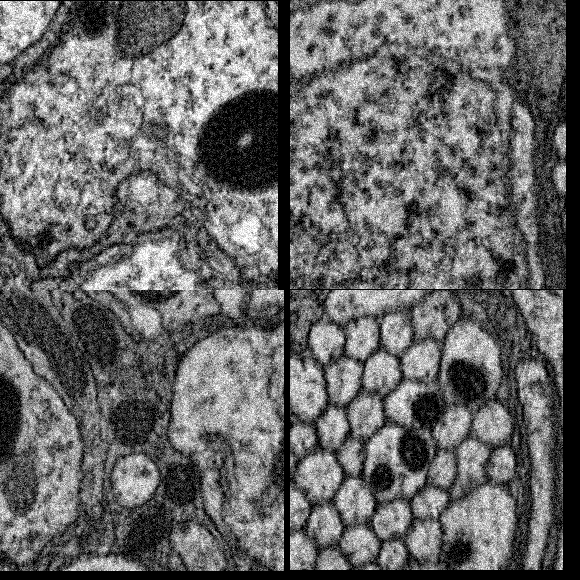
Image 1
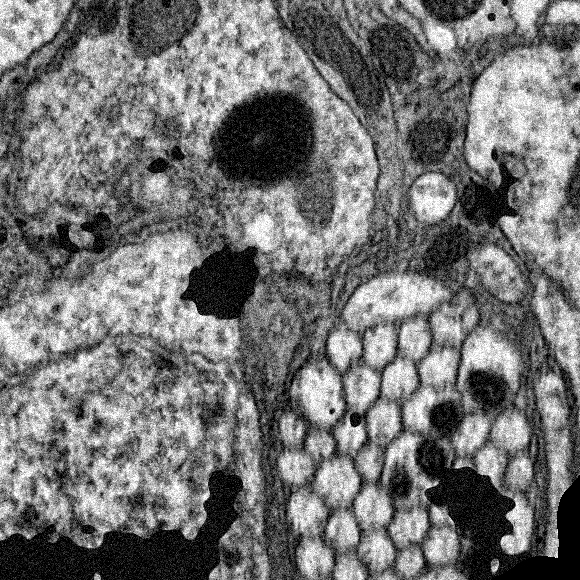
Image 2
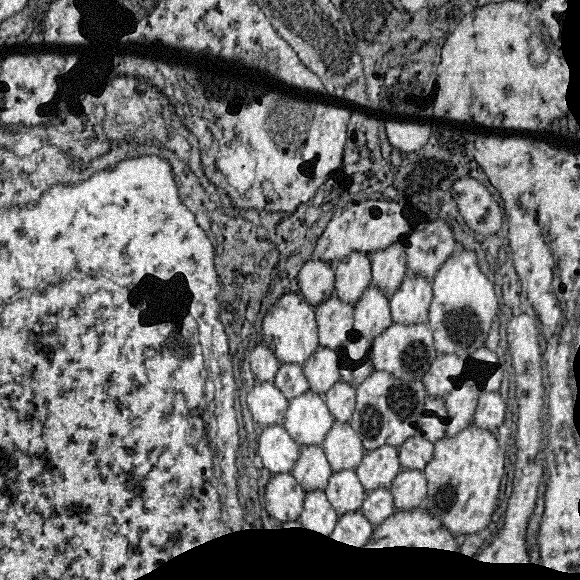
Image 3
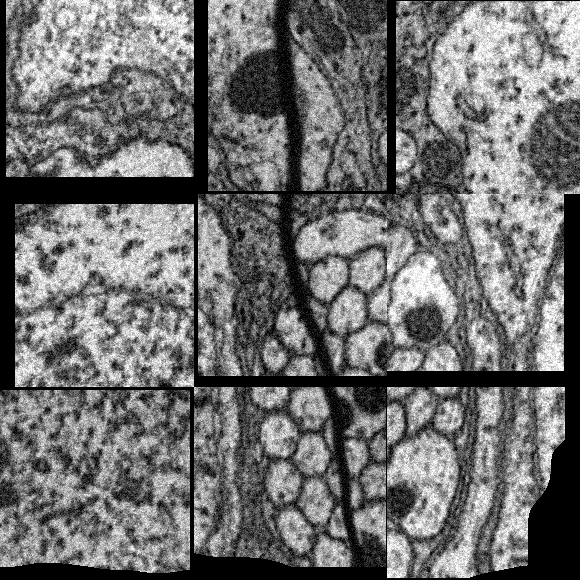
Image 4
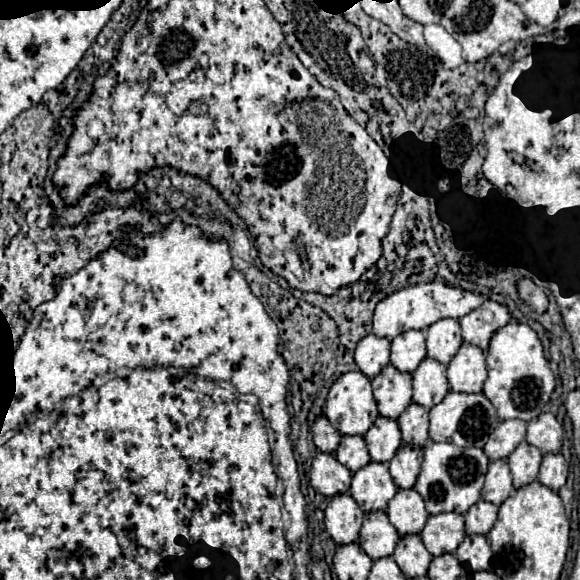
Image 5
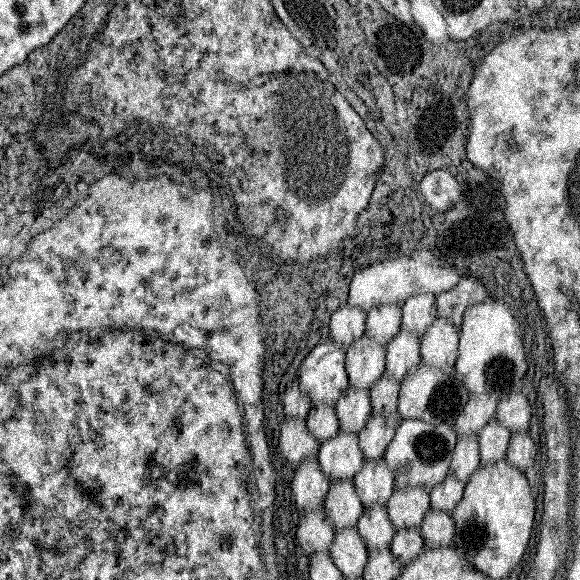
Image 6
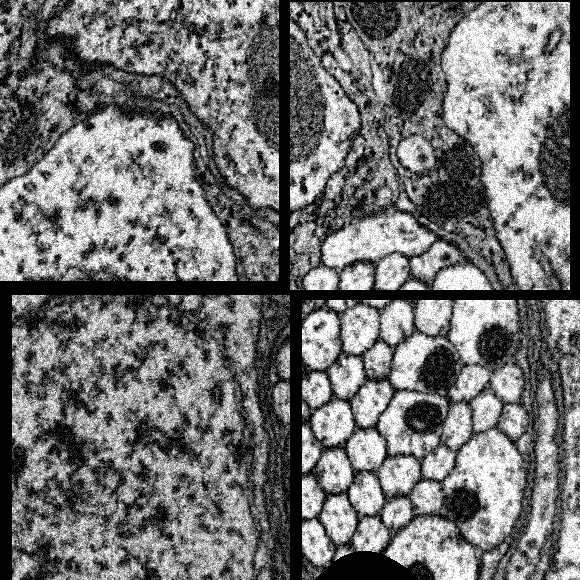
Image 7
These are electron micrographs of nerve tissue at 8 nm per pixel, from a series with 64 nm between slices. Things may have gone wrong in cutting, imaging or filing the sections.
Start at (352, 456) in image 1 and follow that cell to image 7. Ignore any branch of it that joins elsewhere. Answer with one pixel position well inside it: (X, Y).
(373, 397)

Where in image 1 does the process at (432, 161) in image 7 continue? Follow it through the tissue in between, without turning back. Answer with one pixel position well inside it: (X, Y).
(135, 477)

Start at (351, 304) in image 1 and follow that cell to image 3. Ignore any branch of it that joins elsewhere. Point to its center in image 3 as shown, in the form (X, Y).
(369, 226)

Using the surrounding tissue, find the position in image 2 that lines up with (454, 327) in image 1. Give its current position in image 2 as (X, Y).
(471, 337)

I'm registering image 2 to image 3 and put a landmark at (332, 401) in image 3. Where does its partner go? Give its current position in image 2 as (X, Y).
(362, 457)

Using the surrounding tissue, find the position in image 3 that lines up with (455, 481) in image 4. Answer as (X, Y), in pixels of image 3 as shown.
(499, 471)

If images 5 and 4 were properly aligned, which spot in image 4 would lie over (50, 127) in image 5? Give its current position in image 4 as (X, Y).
(19, 12)

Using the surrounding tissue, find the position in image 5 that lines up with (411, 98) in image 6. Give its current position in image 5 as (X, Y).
(426, 120)

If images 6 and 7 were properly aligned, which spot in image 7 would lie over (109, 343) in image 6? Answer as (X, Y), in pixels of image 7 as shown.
(103, 307)

